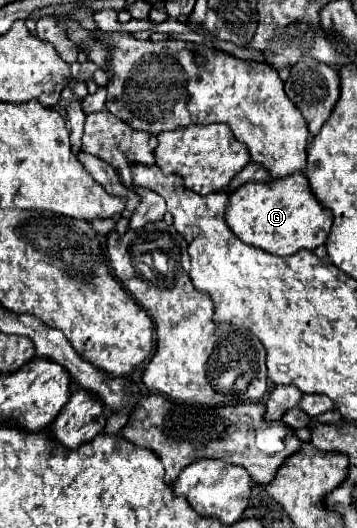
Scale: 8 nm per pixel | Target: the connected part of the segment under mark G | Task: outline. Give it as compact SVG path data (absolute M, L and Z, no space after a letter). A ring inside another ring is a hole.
M293 172L271 182L247 182L229 194L229 208L225 212L229 228L251 246L269 254L291 256L301 248L315 250L327 240L331 228L331 212L321 206L309 188L303 172Z

